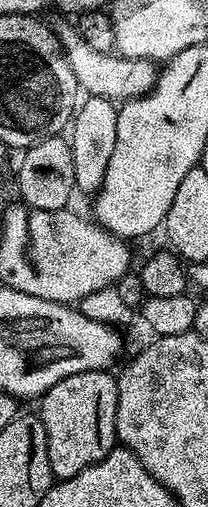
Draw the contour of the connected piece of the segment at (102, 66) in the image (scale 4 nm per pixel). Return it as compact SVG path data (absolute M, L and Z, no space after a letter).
M56 19L60 20L56 20L54 22L51 21L50 27L60 40L60 47L64 49L64 56L70 62L70 70L74 70L74 78L76 79L77 85L79 85L83 91L85 88L86 91L84 92L87 93L88 96L104 96L106 99L113 102L127 102L129 100L135 100L137 96L142 96L146 92L151 92L152 89L156 87L158 68L157 65L153 63L153 61L126 60L116 54L94 50L94 46L90 46L84 39L80 37L79 27L72 25L71 28L71 26L68 25L71 23L69 23L67 19Z

